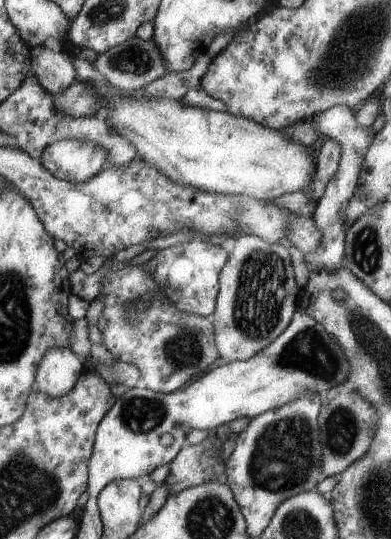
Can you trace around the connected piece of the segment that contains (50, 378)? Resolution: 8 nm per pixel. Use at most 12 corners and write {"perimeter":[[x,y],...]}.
{"perimeter":[[51,348],[35,389],[52,398],[69,393],[83,374],[70,348]]}

